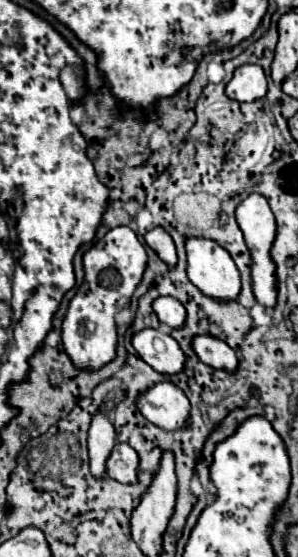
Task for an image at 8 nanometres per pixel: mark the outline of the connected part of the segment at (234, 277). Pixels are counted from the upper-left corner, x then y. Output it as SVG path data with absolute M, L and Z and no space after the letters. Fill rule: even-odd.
M187 238L187 276L207 296L217 300L233 300L241 290L239 270L215 240Z

